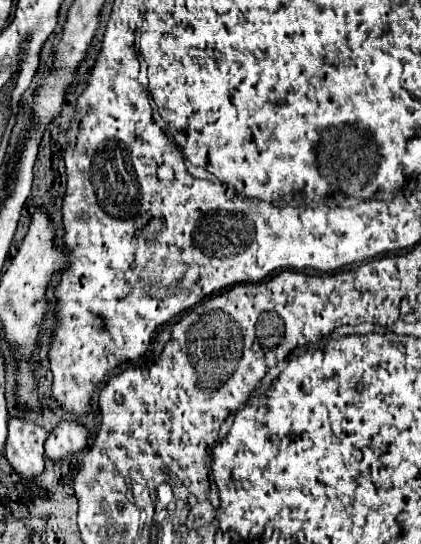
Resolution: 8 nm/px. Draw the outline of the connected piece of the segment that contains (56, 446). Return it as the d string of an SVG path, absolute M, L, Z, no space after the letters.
M61 420L45 442L45 456L51 460L65 458L67 454L79 452L89 438L89 430L79 420Z

